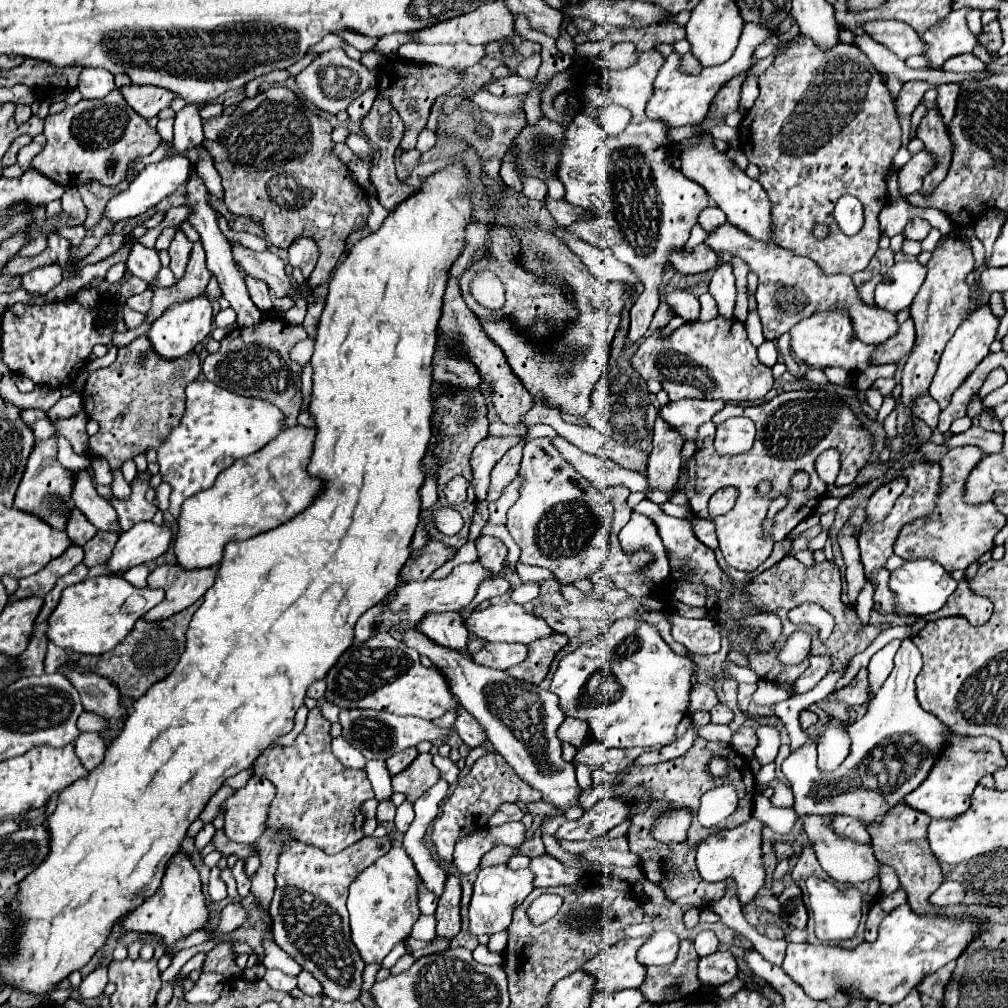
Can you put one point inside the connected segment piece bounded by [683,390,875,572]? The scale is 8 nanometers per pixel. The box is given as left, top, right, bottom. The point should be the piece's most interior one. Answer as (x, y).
(799, 425)

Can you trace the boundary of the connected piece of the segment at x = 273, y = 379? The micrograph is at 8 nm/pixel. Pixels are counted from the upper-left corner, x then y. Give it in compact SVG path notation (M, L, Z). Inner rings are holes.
M267 316L257 330L237 328L221 340L221 348L203 362L203 374L209 382L227 388L239 396L255 396L275 404L285 414L285 428L297 424L301 404L301 366L289 358L291 348L305 340L303 326L289 328L283 320Z

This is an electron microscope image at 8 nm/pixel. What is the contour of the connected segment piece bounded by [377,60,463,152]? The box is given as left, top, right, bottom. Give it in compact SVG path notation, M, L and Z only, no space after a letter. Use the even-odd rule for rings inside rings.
M389 60L387 64L383 64L379 68L379 96L385 96L391 100L393 108L399 112L401 120L405 122L405 136L401 140L401 150L413 150L419 132L425 128L425 122L429 118L429 110L431 104L435 102L435 98L447 94L451 88L455 88L461 82L463 74L459 72L449 72L441 66L433 66L433 64L415 64L415 62L407 62L407 60Z

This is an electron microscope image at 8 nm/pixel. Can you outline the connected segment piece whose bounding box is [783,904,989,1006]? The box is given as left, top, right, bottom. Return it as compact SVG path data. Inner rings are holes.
M903 904L887 914L879 926L877 942L863 942L855 950L841 946L809 946L789 944L783 960L783 970L805 990L813 1000L825 1000L837 992L859 992L867 1000L881 1004L901 1002L925 976L937 972L947 962L957 960L963 948L981 932L989 930L979 918L949 918L949 916L921 916Z

